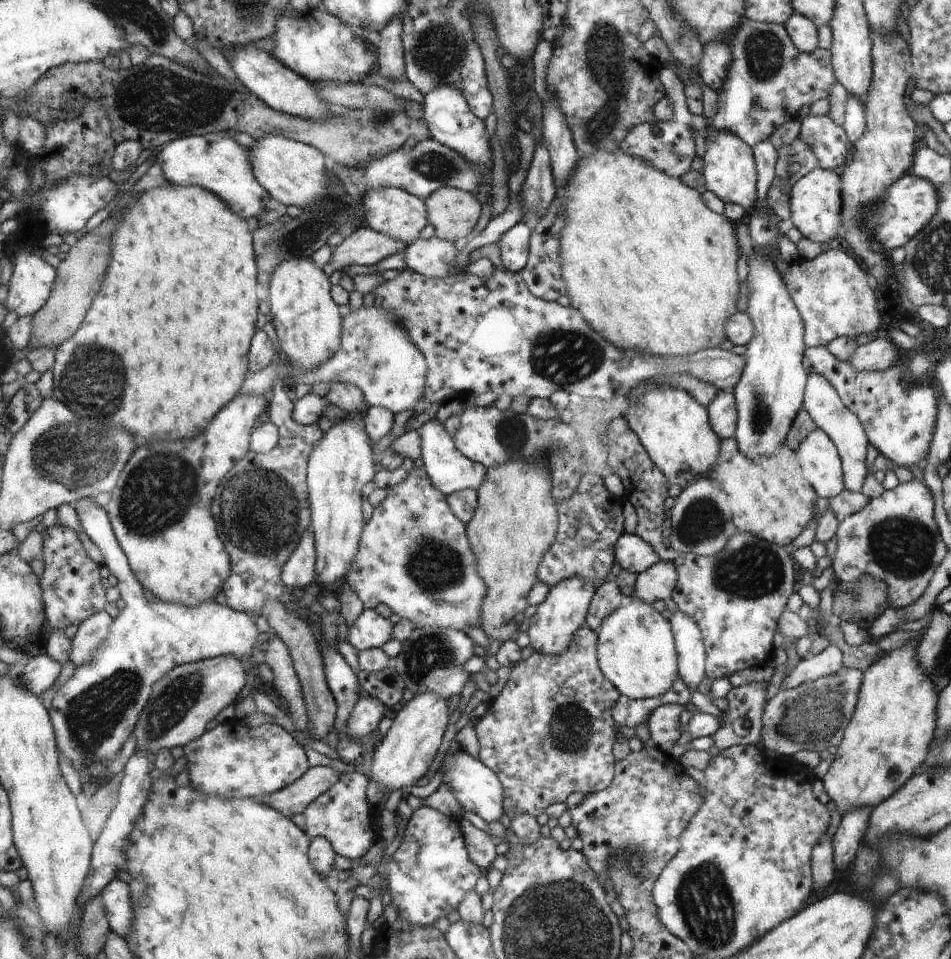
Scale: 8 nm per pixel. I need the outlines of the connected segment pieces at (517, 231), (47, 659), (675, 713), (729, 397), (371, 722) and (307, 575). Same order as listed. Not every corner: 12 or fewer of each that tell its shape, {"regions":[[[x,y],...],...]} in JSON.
{"regions":[[[520,221],[498,240],[502,264],[526,268],[532,233]],[[51,654],[33,658],[22,682],[34,694],[52,690],[62,664]],[[660,706],[648,721],[652,743],[665,753],[681,736],[683,706]],[[720,391],[708,404],[720,438],[735,437],[738,404],[734,391]],[[361,698],[346,722],[350,738],[377,730],[386,710],[378,698]],[[309,528],[283,568],[283,582],[306,589],[315,581]]]}

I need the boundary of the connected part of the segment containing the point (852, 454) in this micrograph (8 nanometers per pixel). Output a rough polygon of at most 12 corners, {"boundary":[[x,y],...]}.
{"boundary":[[820,374],[804,410],[843,456],[848,492],[868,476],[869,440],[858,417]]}

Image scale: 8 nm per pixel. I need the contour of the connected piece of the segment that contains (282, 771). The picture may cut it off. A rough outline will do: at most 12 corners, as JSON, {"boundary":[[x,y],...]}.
{"boundary":[[230,715],[184,751],[191,785],[268,796],[309,767],[280,725]]}

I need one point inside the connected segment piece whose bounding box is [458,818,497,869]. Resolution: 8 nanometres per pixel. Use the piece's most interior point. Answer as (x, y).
(481, 850)

